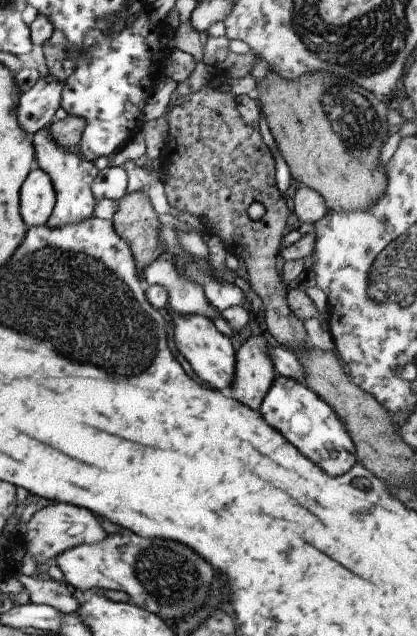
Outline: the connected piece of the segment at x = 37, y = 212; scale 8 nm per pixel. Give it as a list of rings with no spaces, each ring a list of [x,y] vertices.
[[[41,169],[29,171],[18,193],[19,215],[25,227],[44,225],[52,213],[55,191],[49,176]]]

